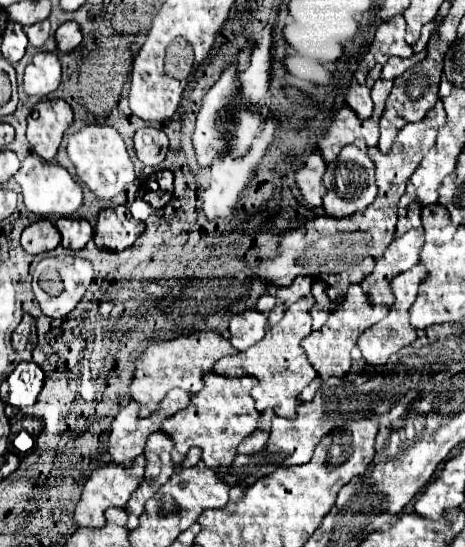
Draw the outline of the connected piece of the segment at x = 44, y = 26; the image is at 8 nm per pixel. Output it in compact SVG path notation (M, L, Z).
M46 19L46 21L40 21L36 25L26 27L26 35L30 39L30 45L34 45L34 47L40 49L46 43L46 39L50 37L50 21Z

